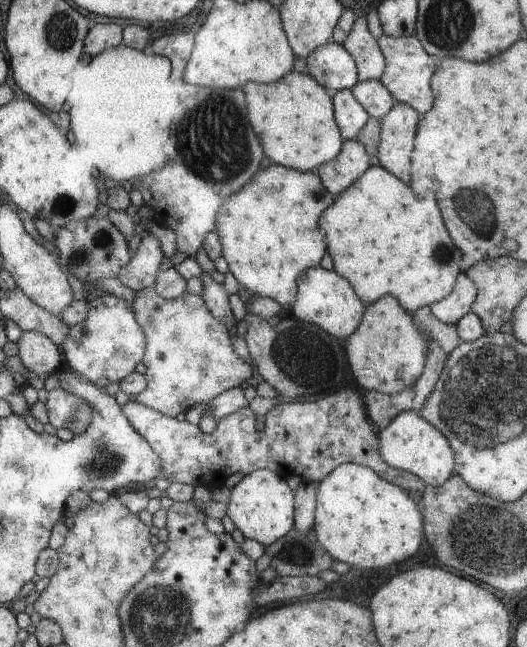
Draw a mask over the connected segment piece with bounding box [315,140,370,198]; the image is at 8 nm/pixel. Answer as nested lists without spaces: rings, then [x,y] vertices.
[[[356,140],[346,141],[346,148],[342,148],[341,152],[342,156],[336,156],[315,170],[325,190],[335,198],[350,188],[350,184],[354,184],[360,176],[365,175],[370,166],[368,150]]]

